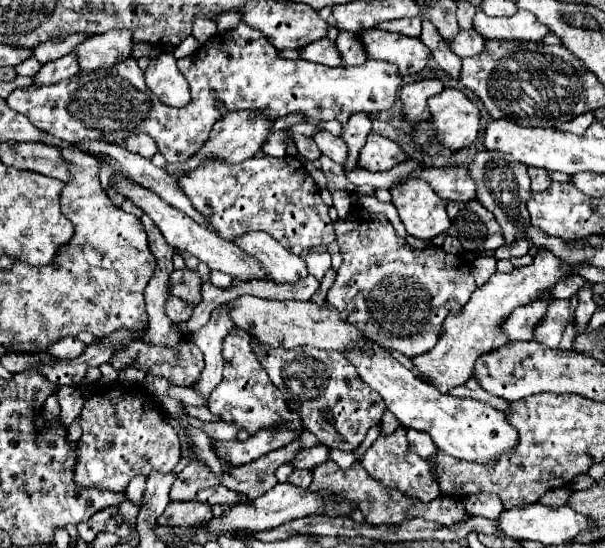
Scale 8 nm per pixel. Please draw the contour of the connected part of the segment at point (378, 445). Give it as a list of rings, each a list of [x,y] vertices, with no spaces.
[[[404,426],[396,428],[390,436],[378,436],[378,440],[366,450],[366,454],[362,458],[362,466],[366,468],[370,478],[378,480],[380,484],[384,484],[388,488],[396,488],[410,498],[430,502],[430,500],[434,500],[442,494],[440,486],[438,486],[438,480],[436,480],[436,474],[434,474],[434,464],[408,450],[408,440],[406,440],[406,428]]]

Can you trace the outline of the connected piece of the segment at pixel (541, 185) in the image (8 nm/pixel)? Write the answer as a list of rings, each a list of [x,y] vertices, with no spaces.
[[[528,168],[528,174],[530,174],[530,180],[532,180],[532,190],[534,192],[546,190],[550,186],[550,182],[552,182],[552,178],[550,178],[548,172],[538,172],[534,168]]]

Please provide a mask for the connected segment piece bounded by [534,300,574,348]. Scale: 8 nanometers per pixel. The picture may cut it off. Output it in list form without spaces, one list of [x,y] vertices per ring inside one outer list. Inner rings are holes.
[[[554,300],[550,304],[546,318],[542,318],[542,322],[536,326],[536,332],[534,332],[536,342],[542,342],[550,348],[558,348],[564,328],[574,322],[568,304],[570,304],[568,300]]]

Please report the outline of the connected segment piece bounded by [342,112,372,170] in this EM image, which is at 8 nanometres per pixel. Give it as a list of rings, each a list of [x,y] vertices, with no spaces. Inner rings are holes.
[[[358,112],[346,122],[346,126],[342,130],[342,138],[348,142],[350,170],[354,168],[354,162],[358,158],[358,150],[362,150],[362,146],[366,144],[366,138],[368,138],[370,132],[372,132],[372,120],[366,112]]]

